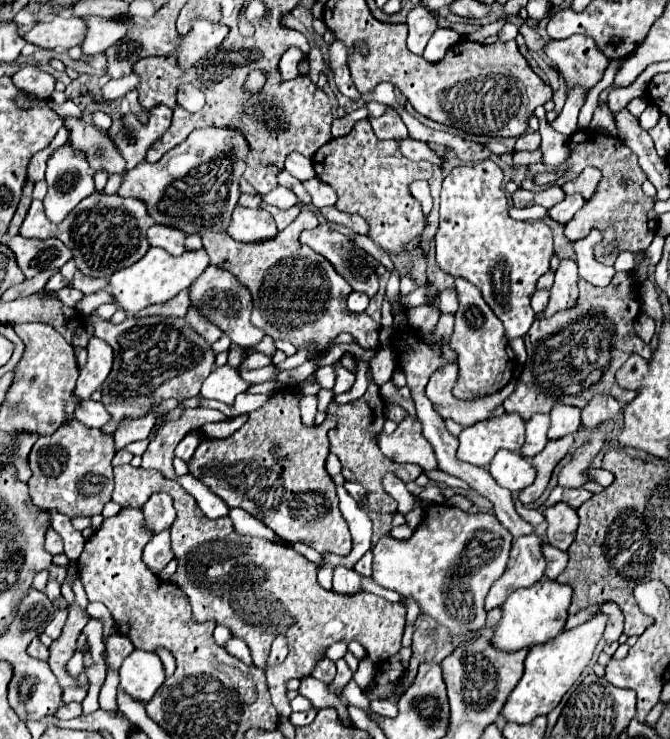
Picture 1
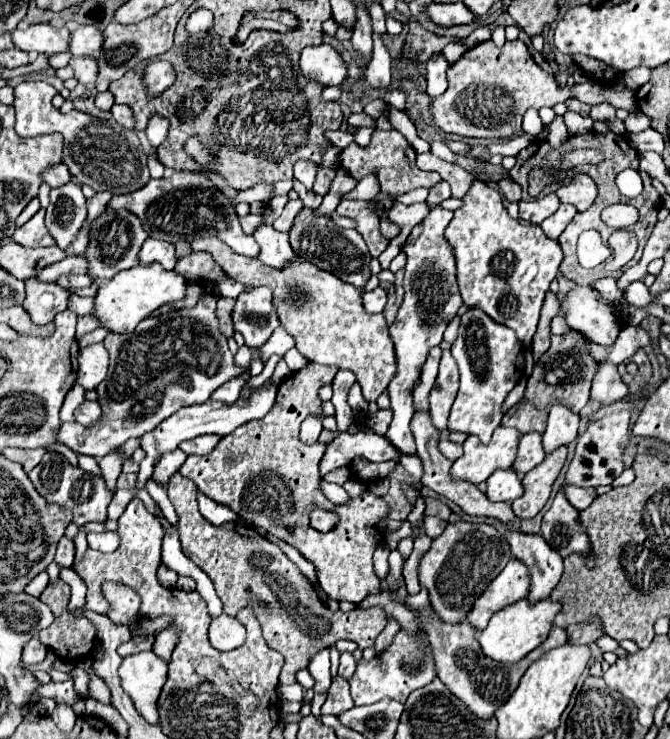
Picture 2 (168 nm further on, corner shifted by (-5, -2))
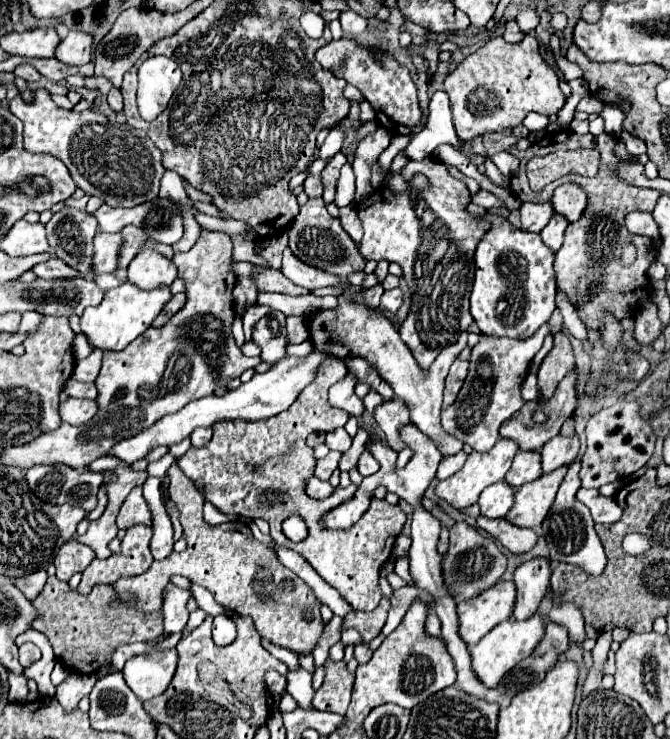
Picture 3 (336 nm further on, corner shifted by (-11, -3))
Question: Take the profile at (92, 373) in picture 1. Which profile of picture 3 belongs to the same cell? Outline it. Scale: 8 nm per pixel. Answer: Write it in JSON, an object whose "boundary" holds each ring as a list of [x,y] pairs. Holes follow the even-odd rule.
{"boundary":[[[95,348],[87,358],[77,360],[73,378],[79,382],[95,382],[97,374],[101,370],[101,356],[103,356],[103,352],[99,348]]]}

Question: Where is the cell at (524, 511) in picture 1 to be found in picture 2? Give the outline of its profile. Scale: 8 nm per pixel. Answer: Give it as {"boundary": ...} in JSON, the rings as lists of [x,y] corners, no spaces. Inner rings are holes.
{"boundary":[[[403,455],[403,457],[399,457],[399,465],[405,467],[405,471],[413,477],[413,481],[419,483],[419,479],[421,479],[421,461],[417,457]]]}

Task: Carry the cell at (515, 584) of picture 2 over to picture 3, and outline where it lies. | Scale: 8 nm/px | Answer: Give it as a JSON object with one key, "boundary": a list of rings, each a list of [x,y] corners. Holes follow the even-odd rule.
{"boundary":[[[501,580],[471,602],[459,602],[459,634],[467,644],[477,644],[495,624],[507,620],[515,608],[515,582]]]}

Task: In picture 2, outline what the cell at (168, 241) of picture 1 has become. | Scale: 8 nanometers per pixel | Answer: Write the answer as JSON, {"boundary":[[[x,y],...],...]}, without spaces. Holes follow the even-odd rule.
{"boundary":[[[147,239],[145,245],[141,247],[139,253],[139,263],[141,265],[151,265],[151,263],[159,263],[163,269],[173,269],[177,259],[175,259],[175,247],[169,241],[159,241],[159,239]]]}

